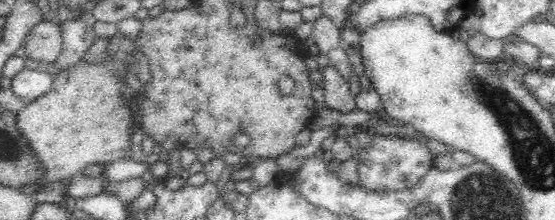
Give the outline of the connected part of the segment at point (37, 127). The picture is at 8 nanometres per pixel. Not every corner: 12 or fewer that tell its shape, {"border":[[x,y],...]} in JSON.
{"border":[[105,63],[16,113],[42,190],[130,155],[128,90]]}

